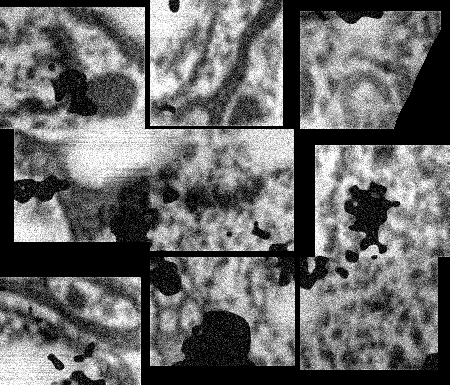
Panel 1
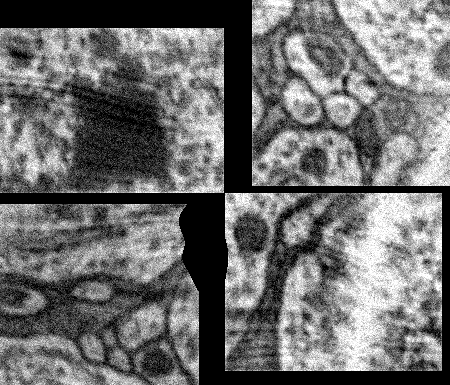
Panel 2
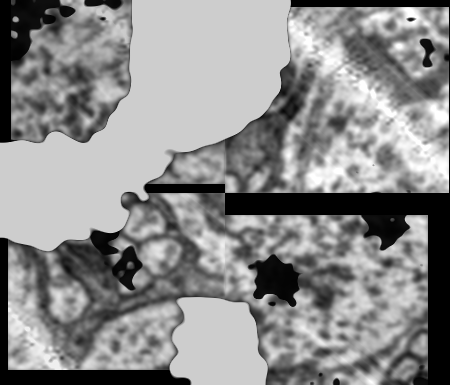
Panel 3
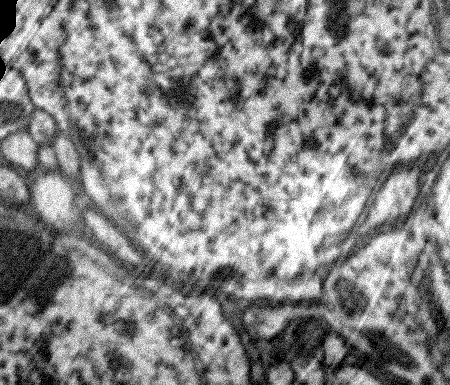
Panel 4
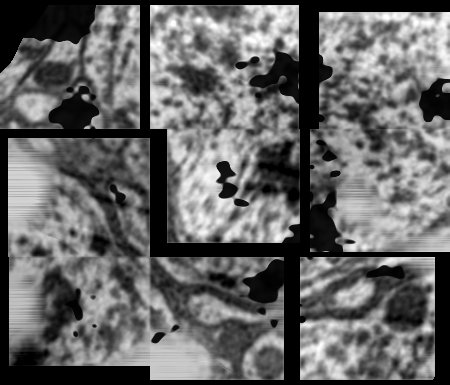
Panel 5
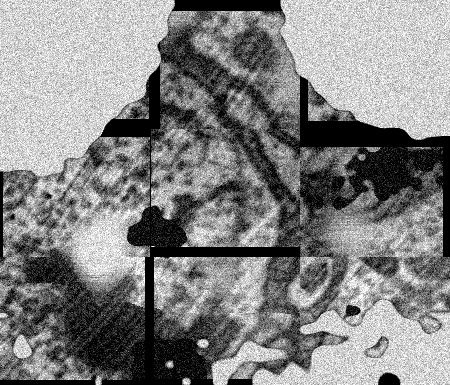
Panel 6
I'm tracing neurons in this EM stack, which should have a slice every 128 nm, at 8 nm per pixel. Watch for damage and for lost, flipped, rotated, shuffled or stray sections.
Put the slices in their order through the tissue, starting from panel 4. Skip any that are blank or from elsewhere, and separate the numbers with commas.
4, 5, 1, 3, 2, 6

